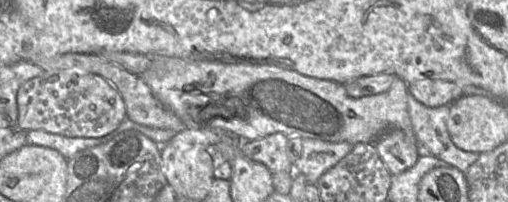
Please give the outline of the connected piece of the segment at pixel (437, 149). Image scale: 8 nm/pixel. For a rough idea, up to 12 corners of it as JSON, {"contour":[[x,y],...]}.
{"contour":[[408,92],[419,154],[465,173],[480,153],[449,135],[450,105],[430,108]]}

